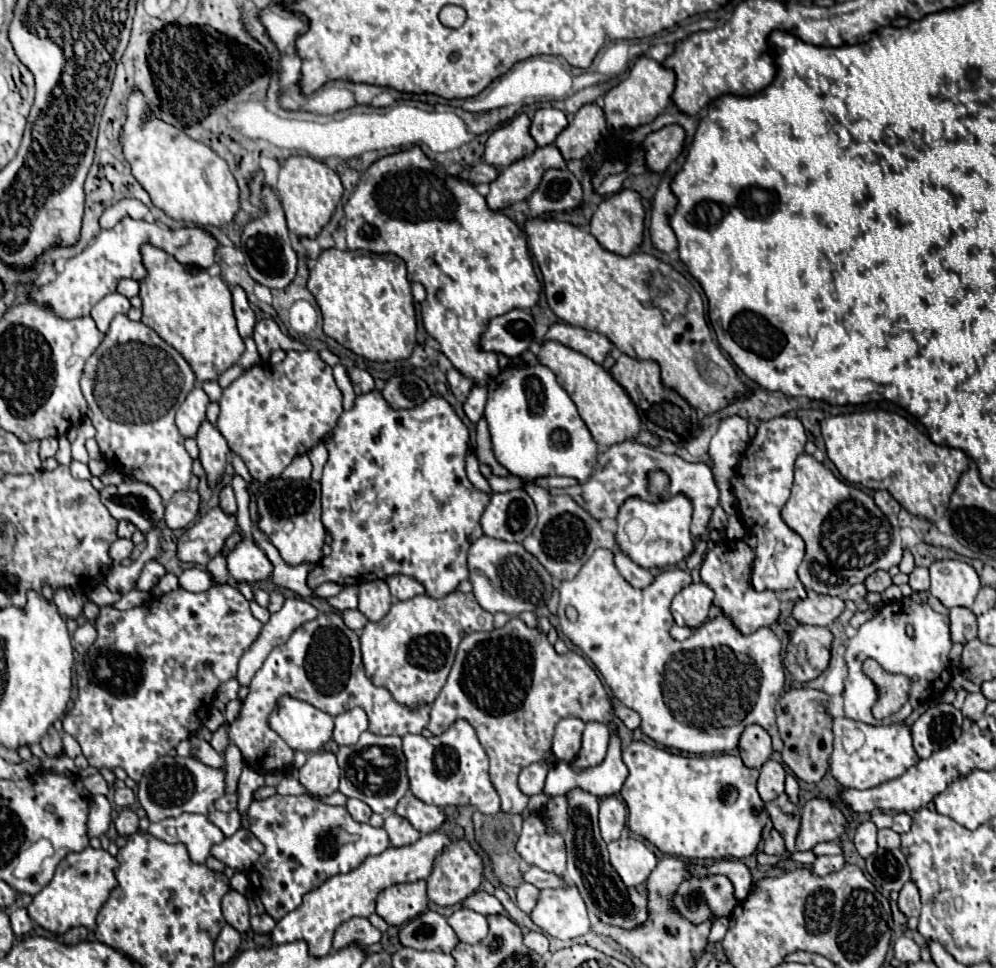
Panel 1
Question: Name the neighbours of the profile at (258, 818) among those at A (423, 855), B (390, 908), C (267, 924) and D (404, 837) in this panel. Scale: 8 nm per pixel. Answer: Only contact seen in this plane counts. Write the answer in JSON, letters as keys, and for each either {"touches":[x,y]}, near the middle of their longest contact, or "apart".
{"A":{"touches":[328,879]},"B":"apart","C":{"touches":[269,915]},"D":{"touches":[387,834]}}

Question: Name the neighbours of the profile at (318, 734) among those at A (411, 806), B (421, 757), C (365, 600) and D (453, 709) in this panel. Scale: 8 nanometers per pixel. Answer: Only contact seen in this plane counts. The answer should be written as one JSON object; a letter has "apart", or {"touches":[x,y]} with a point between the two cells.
{"A":"apart","B":"apart","C":"apart","D":"apart"}

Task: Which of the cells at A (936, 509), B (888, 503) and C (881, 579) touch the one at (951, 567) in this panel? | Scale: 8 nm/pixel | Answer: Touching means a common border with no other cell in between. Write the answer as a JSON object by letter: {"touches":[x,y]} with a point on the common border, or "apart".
{"A":"apart","B":"apart","C":"apart"}

